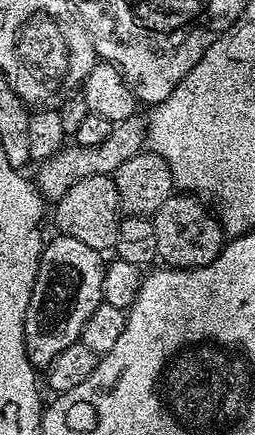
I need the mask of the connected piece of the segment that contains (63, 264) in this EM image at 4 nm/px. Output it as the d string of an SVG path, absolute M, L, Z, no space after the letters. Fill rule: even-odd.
M57 233L56 238L49 237L44 244L44 251L40 253L38 264L38 276L34 280L34 288L30 296L30 304L26 308L26 324L24 325L24 347L28 353L28 359L37 368L47 368L66 348L80 341L80 333L91 314L104 301L102 296L102 276L106 265L103 253L94 248L82 244L82 240L74 240L74 236L66 236Z

